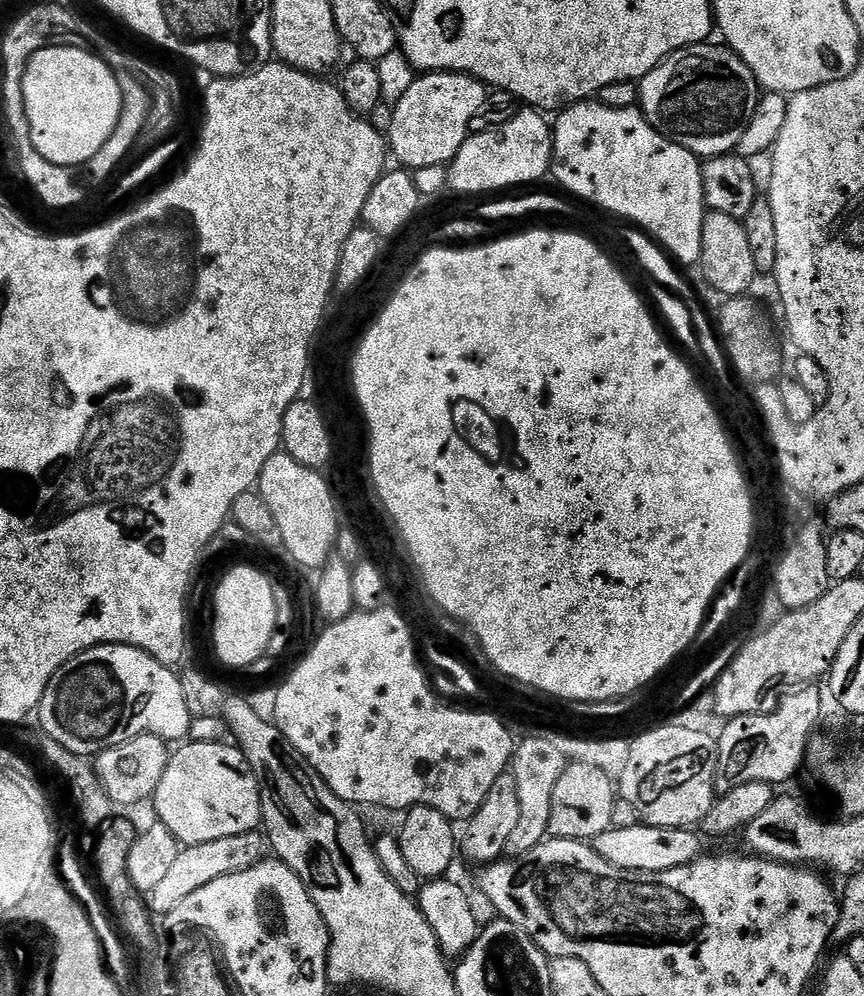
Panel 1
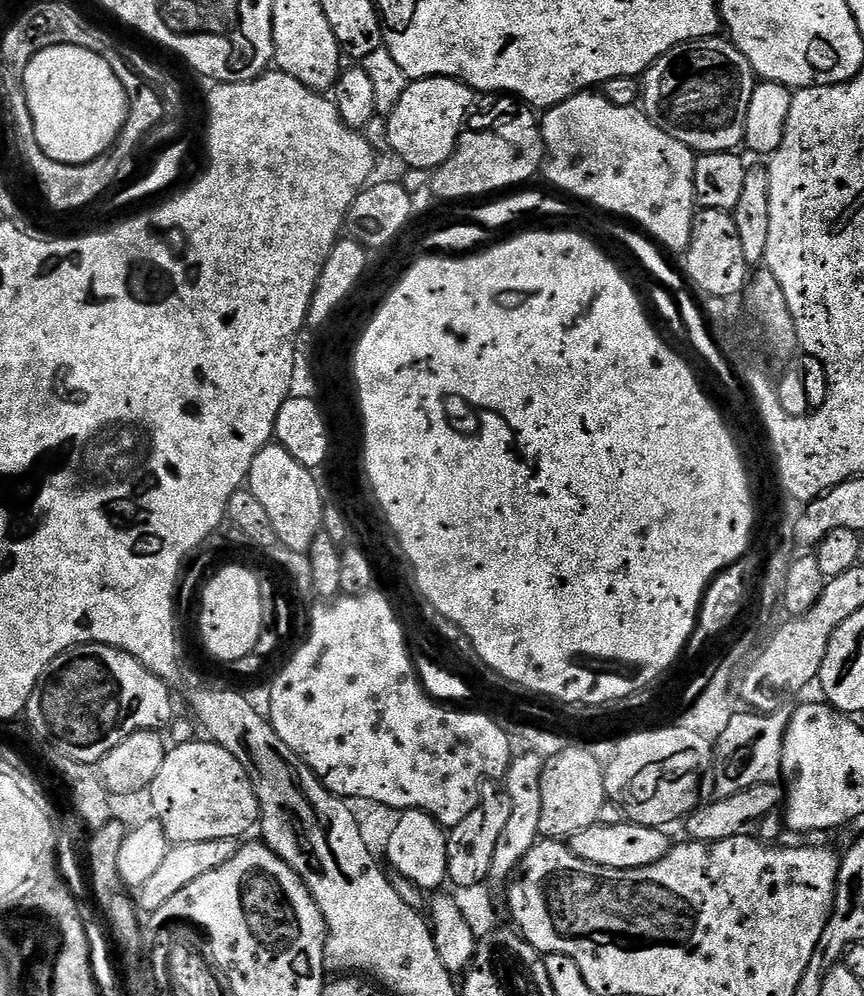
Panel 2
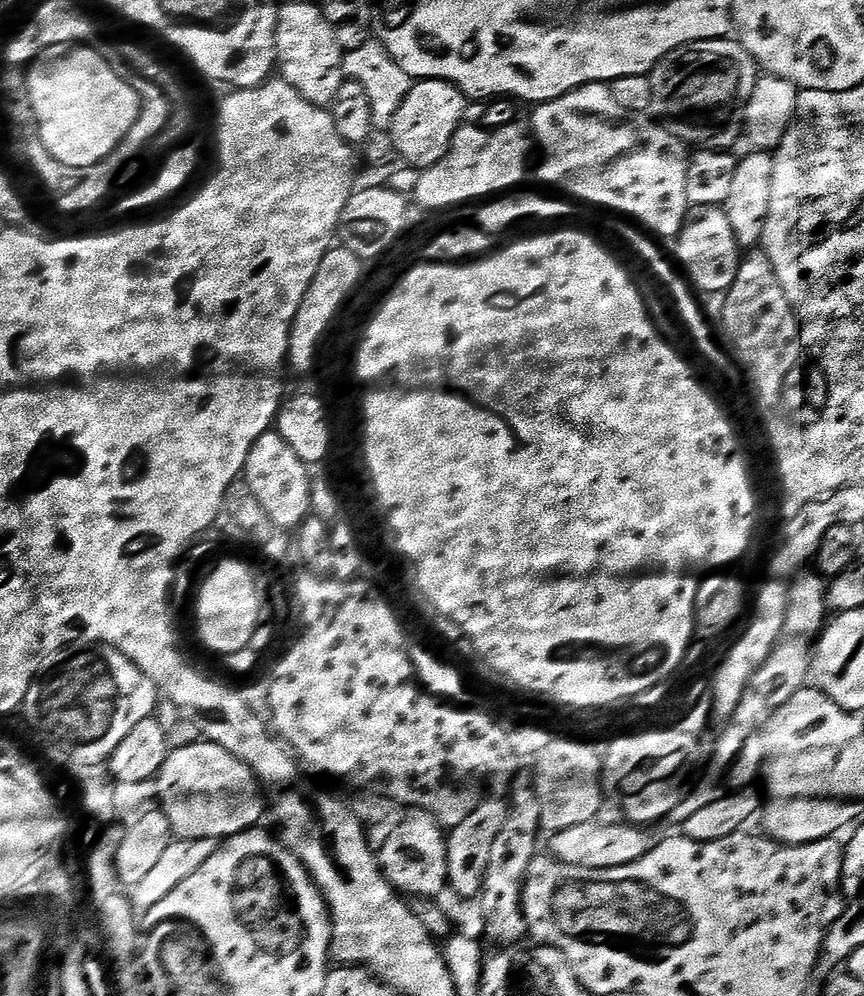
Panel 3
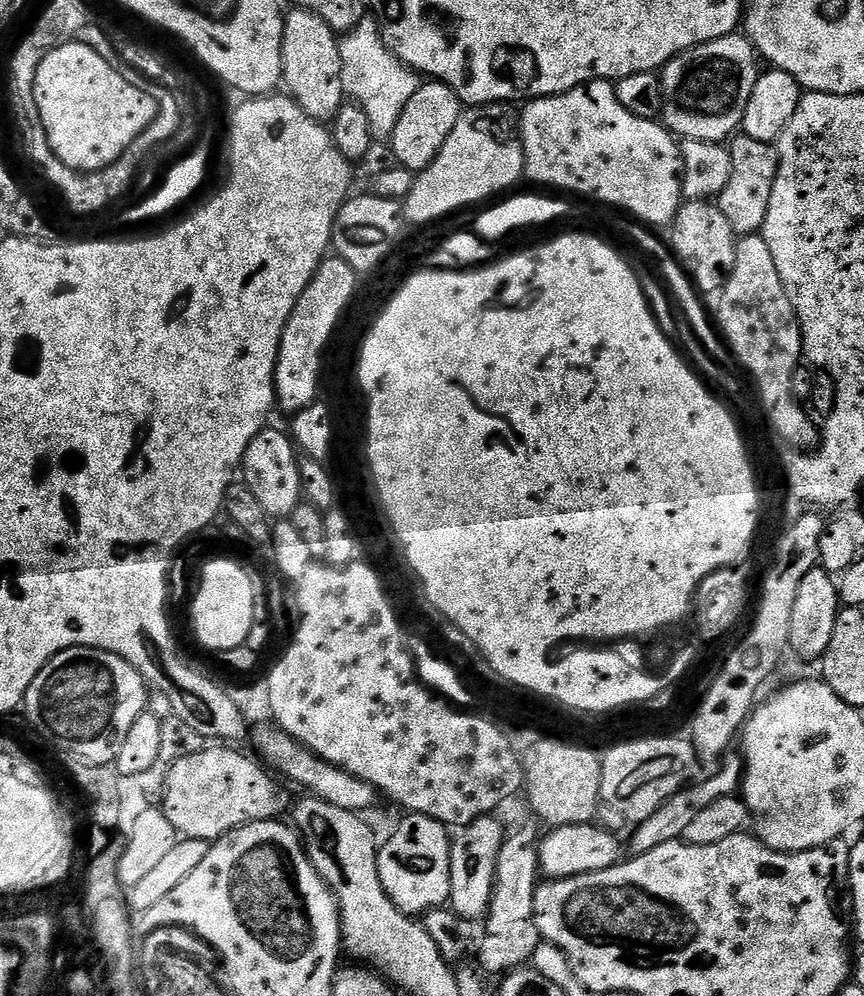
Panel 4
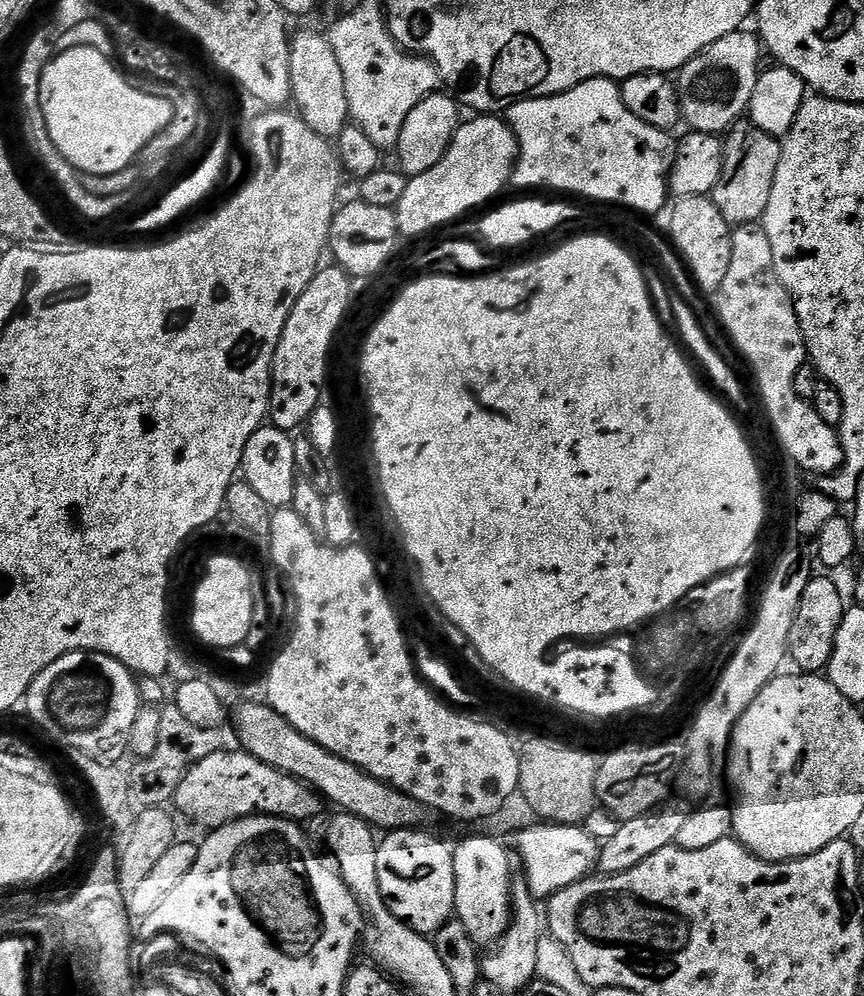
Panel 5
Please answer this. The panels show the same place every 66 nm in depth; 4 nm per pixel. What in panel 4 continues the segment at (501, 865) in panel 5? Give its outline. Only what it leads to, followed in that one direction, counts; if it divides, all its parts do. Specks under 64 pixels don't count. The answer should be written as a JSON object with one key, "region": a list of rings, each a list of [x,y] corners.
{"region":[[[489,814],[478,818],[473,824],[459,829],[452,840],[450,854],[450,894],[448,899],[453,912],[457,912],[461,920],[471,922],[487,917],[490,898],[496,881],[498,866],[498,850],[506,835],[506,828],[496,821],[495,815]]]}

